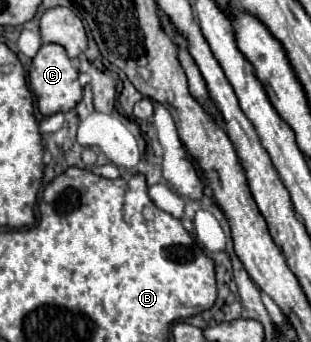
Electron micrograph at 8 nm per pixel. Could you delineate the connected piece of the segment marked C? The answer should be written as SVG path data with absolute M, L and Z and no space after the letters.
M48 43L42 45L32 59L32 69L30 69L30 85L38 101L38 111L48 117L54 113L66 113L74 109L80 99L82 99L82 87L78 83L78 71L74 69L70 57L66 55L66 49L58 43Z

